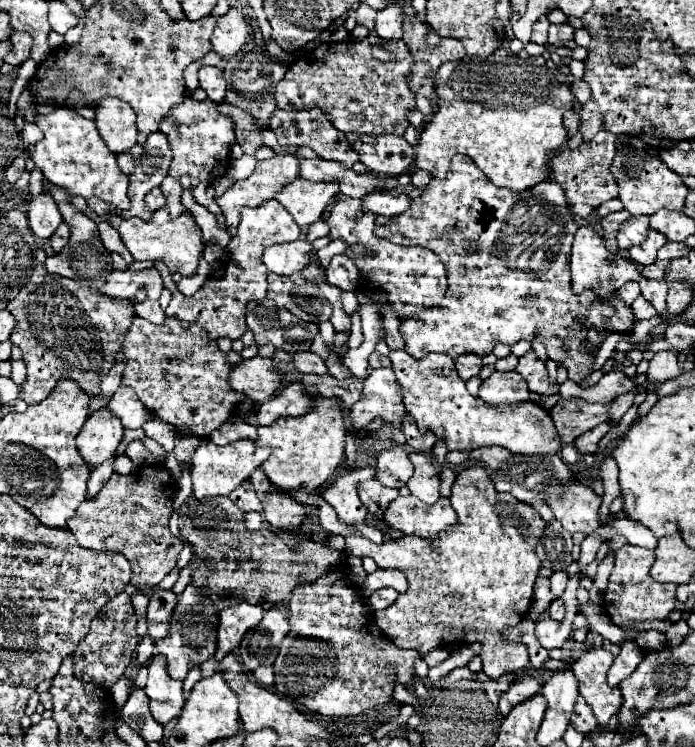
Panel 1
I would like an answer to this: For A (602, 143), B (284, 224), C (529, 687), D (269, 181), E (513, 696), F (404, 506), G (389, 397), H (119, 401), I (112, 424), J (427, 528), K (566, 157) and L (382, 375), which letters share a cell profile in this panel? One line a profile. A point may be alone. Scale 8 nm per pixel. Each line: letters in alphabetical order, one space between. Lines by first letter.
A K
B
C E
D
F J
G L
H
I

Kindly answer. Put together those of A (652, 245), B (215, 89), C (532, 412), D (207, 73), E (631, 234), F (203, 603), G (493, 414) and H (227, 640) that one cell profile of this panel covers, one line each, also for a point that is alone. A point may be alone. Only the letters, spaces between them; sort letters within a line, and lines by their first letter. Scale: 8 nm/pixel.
A
B D
C G
E
F
H

